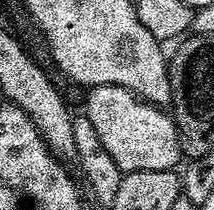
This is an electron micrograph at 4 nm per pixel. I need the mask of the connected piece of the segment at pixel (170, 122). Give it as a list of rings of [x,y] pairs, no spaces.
[[[95,85],[87,93],[90,94],[86,97],[84,115],[88,123],[92,123],[100,143],[104,143],[104,148],[108,150],[108,155],[112,155],[116,167],[120,167],[123,173],[174,169],[177,161],[183,160],[184,154],[178,140],[178,127],[174,124],[174,118],[169,112],[163,111],[159,106],[149,105],[132,91],[119,85]]]

